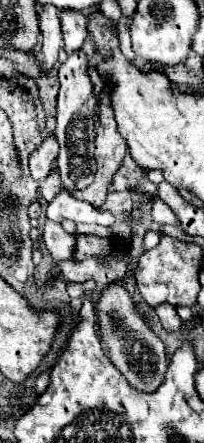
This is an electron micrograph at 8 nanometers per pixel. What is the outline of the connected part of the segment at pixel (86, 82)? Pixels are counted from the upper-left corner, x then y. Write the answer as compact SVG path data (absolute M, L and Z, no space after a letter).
M84 52L68 56L68 60L60 66L58 72L60 78L60 92L58 92L58 106L56 106L56 132L54 138L60 144L58 152L58 172L62 186L68 192L86 188L90 182L94 182L94 116L96 116L96 100L92 96L92 84L86 74L86 56Z

